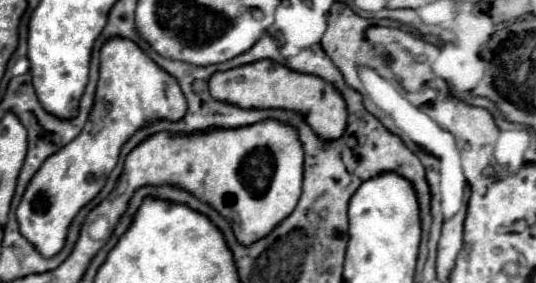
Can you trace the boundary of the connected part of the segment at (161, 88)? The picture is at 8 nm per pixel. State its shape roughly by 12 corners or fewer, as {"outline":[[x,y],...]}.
{"outline":[[133,41],[101,49],[81,135],[51,155],[19,207],[55,257],[131,135],[187,111],[177,79]]}

